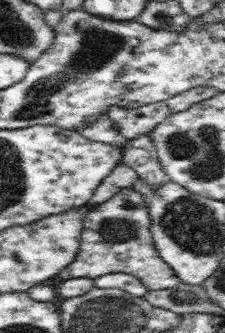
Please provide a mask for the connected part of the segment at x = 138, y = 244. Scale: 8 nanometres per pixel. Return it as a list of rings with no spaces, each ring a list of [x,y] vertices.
[[[122,188],[108,201],[90,207],[83,219],[78,255],[72,263],[69,263],[61,272],[57,273],[56,281],[68,281],[77,277],[86,277],[94,280],[107,273],[130,273],[140,279],[149,290],[176,287],[181,282],[181,279],[175,276],[171,266],[159,256],[151,234],[150,222],[147,201],[136,190],[131,188]]]

